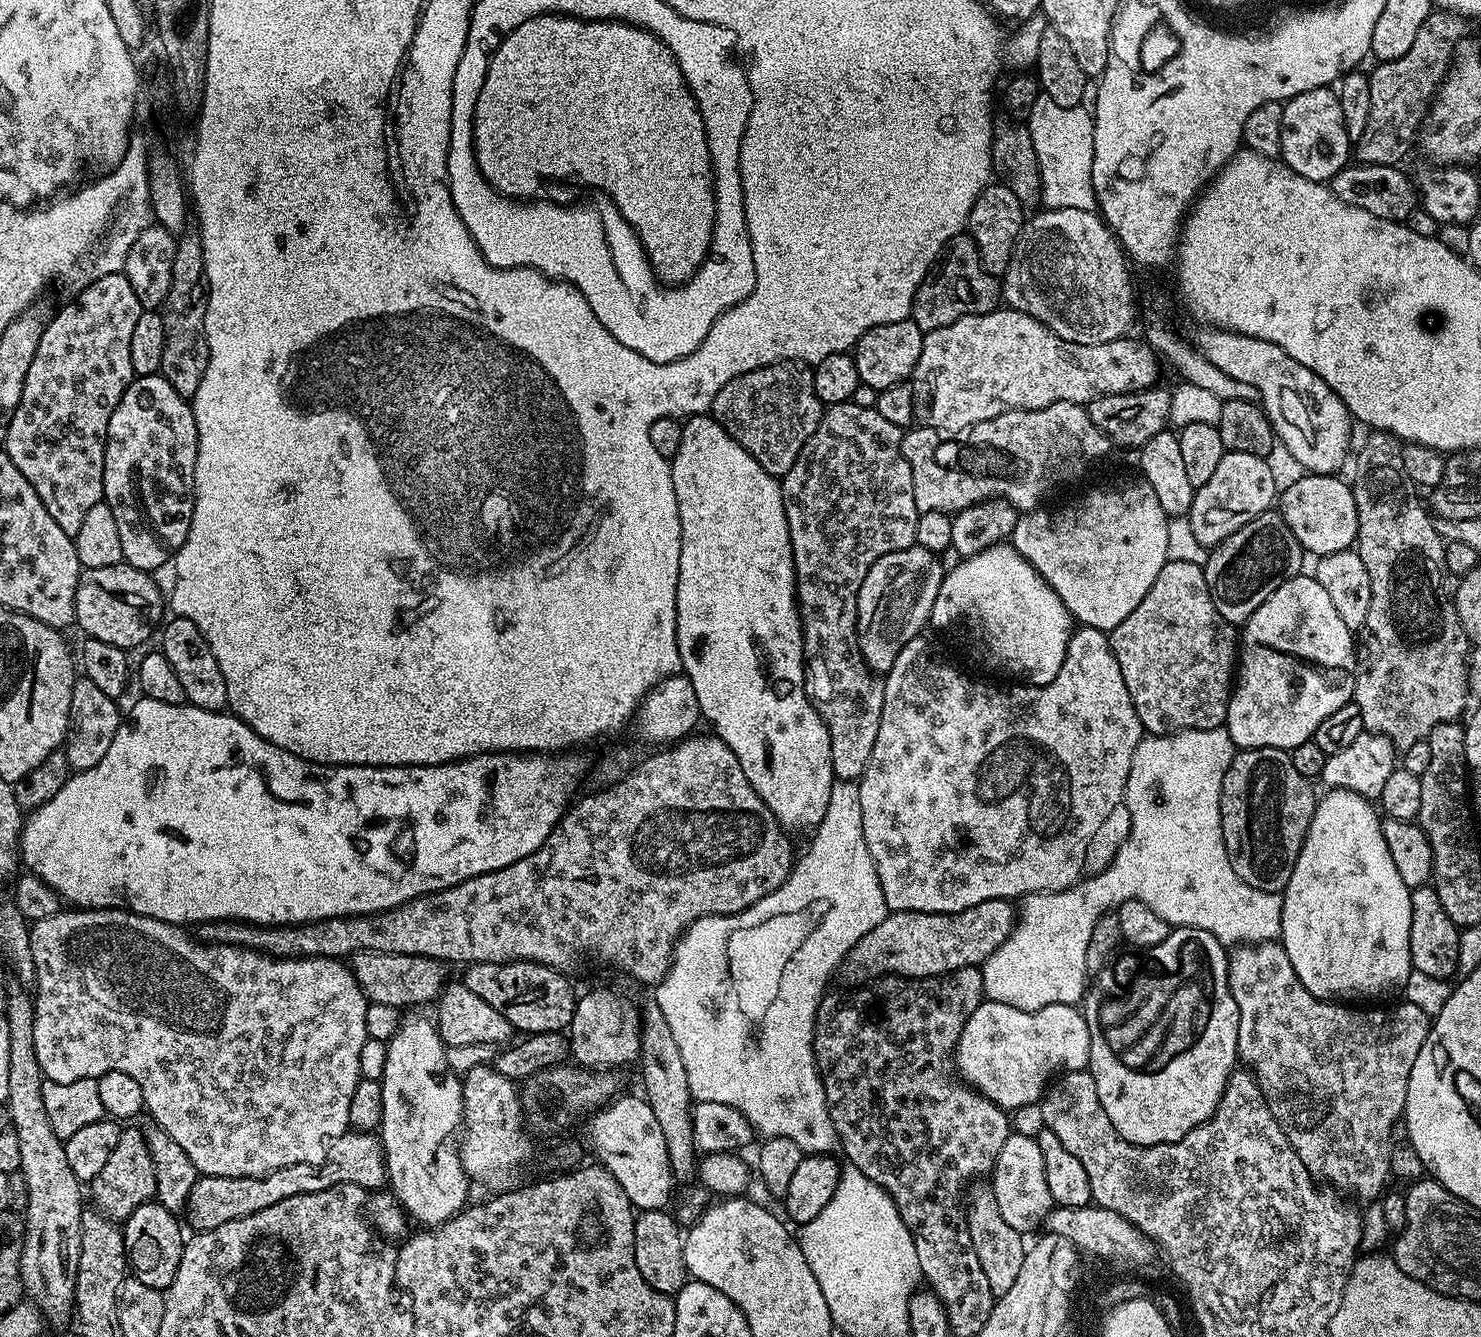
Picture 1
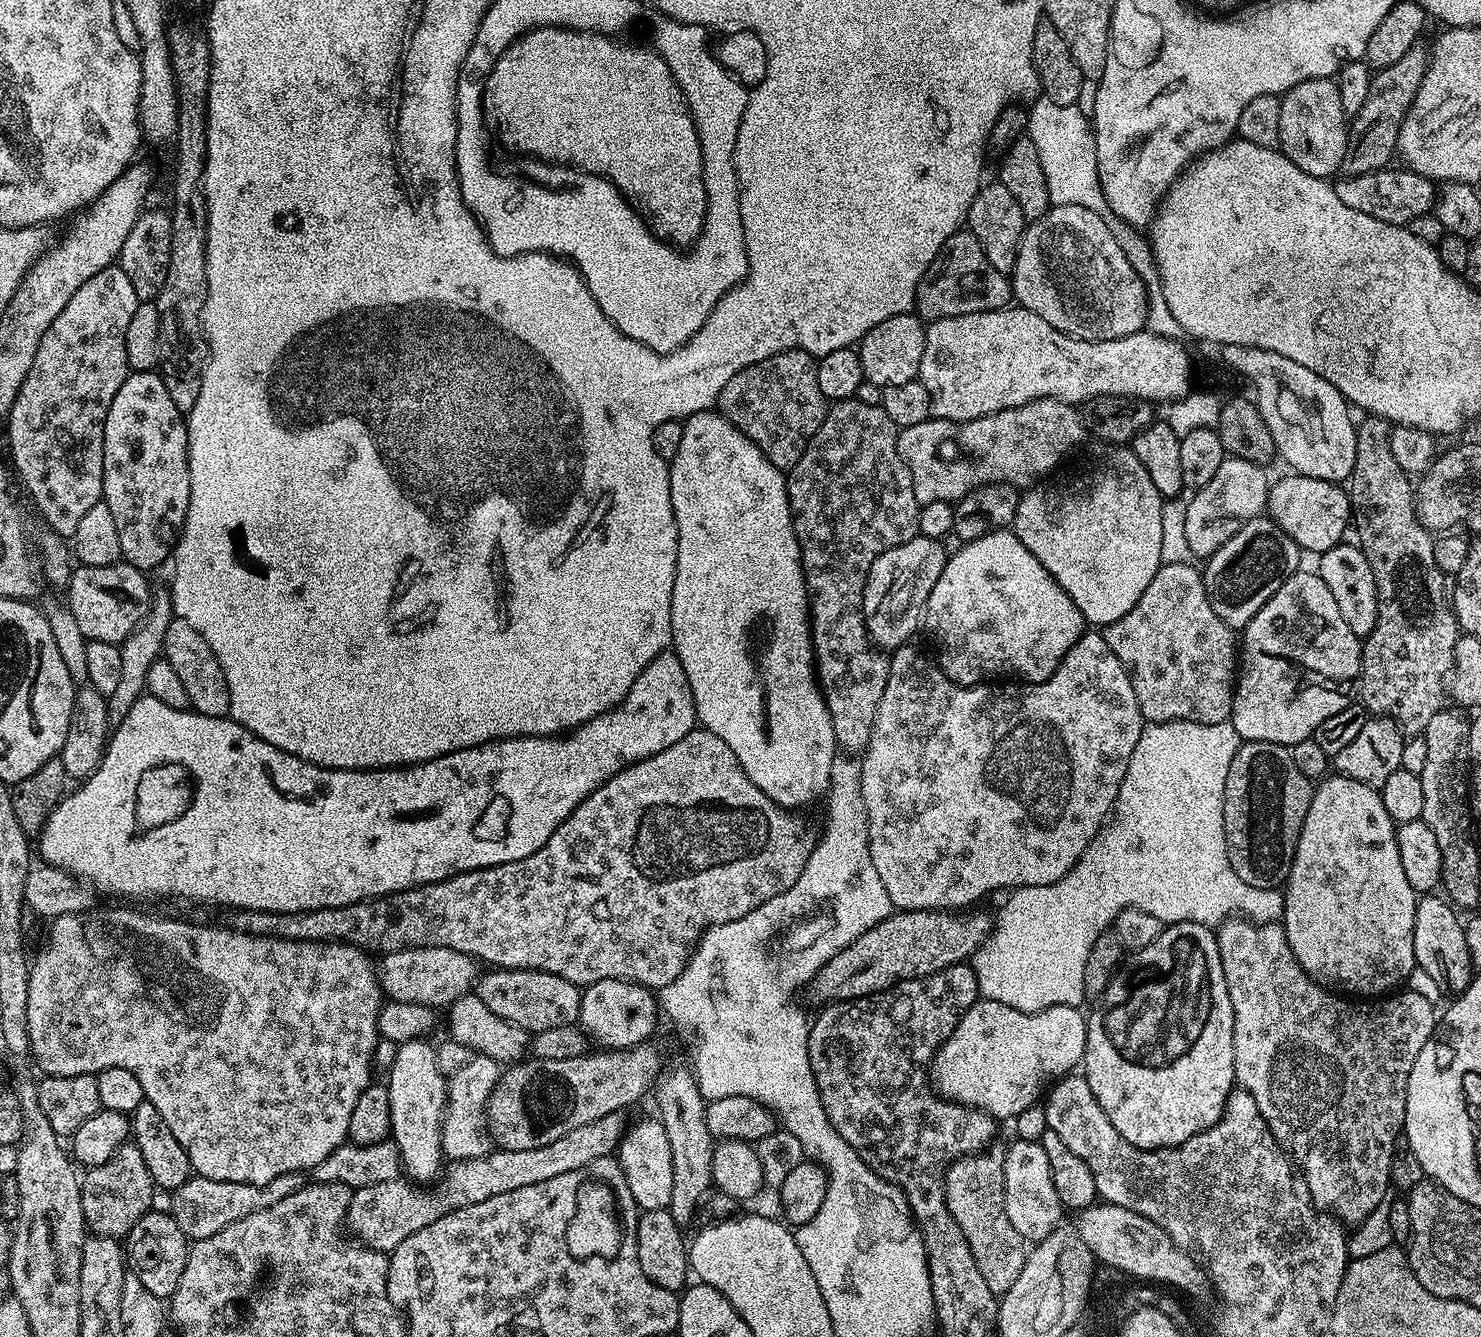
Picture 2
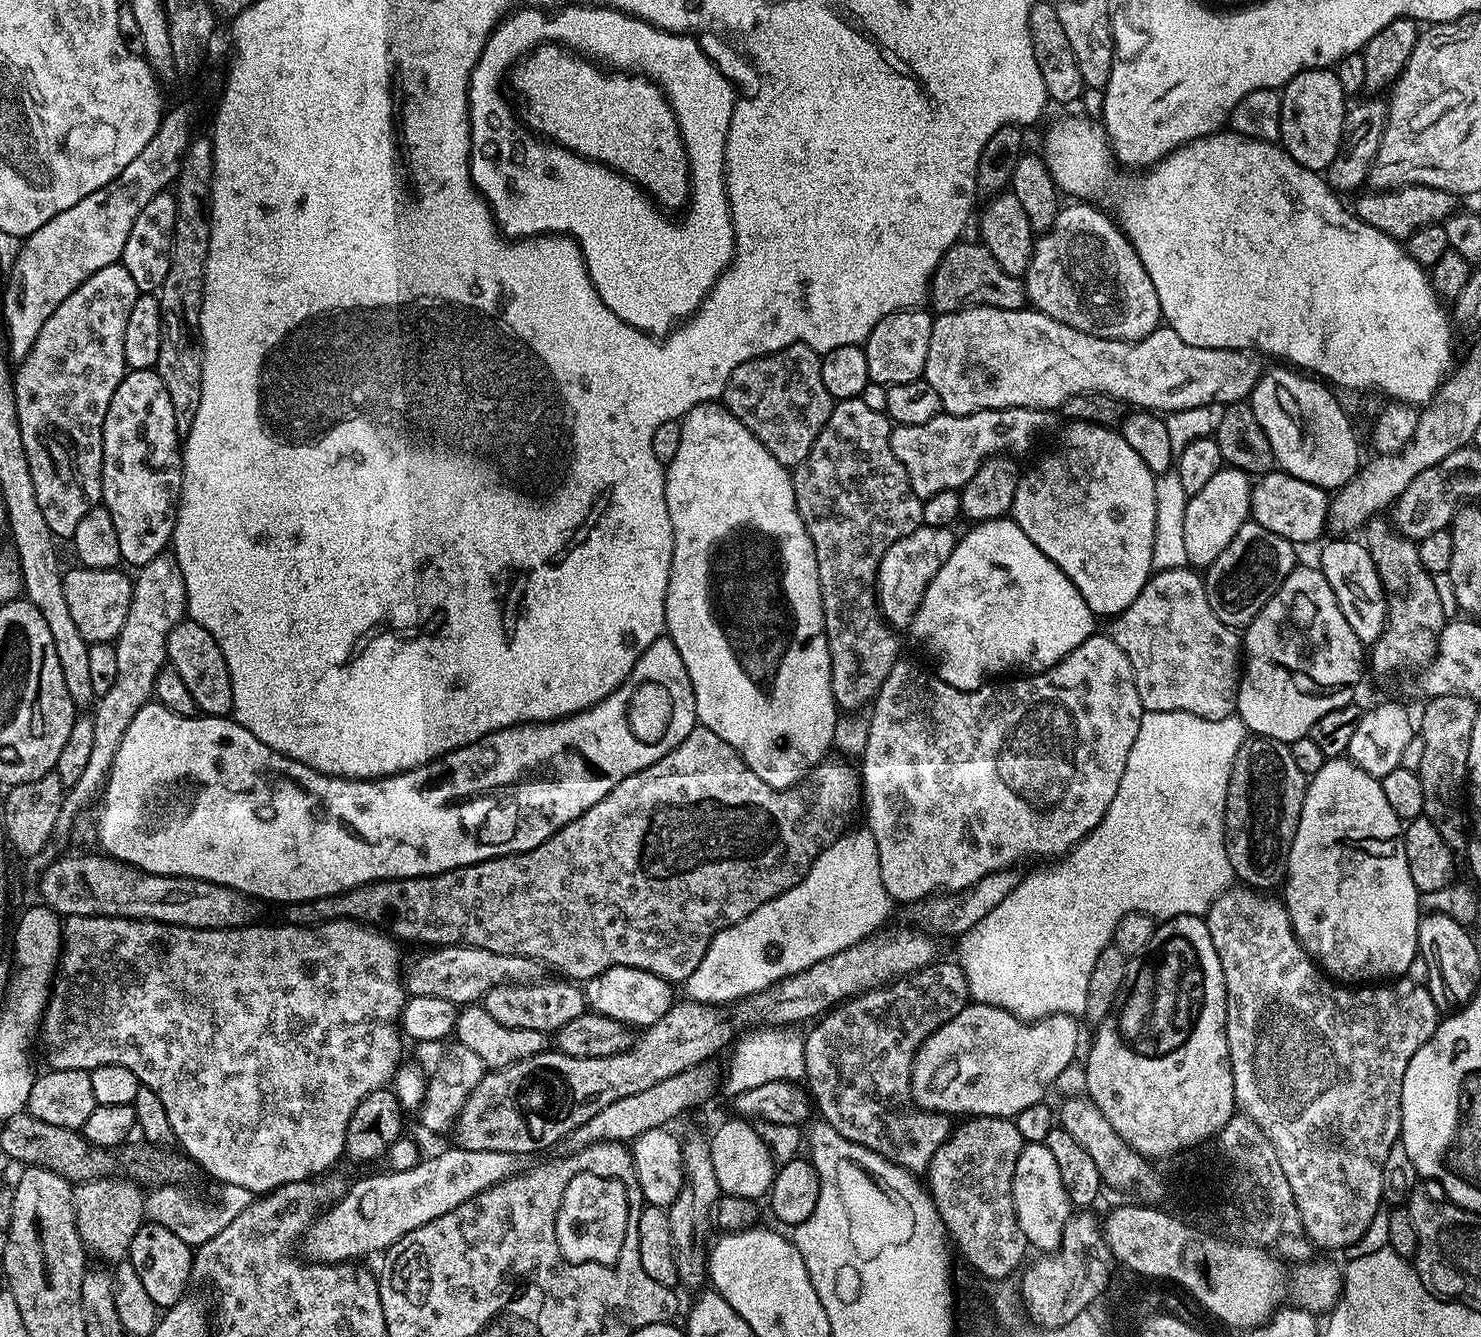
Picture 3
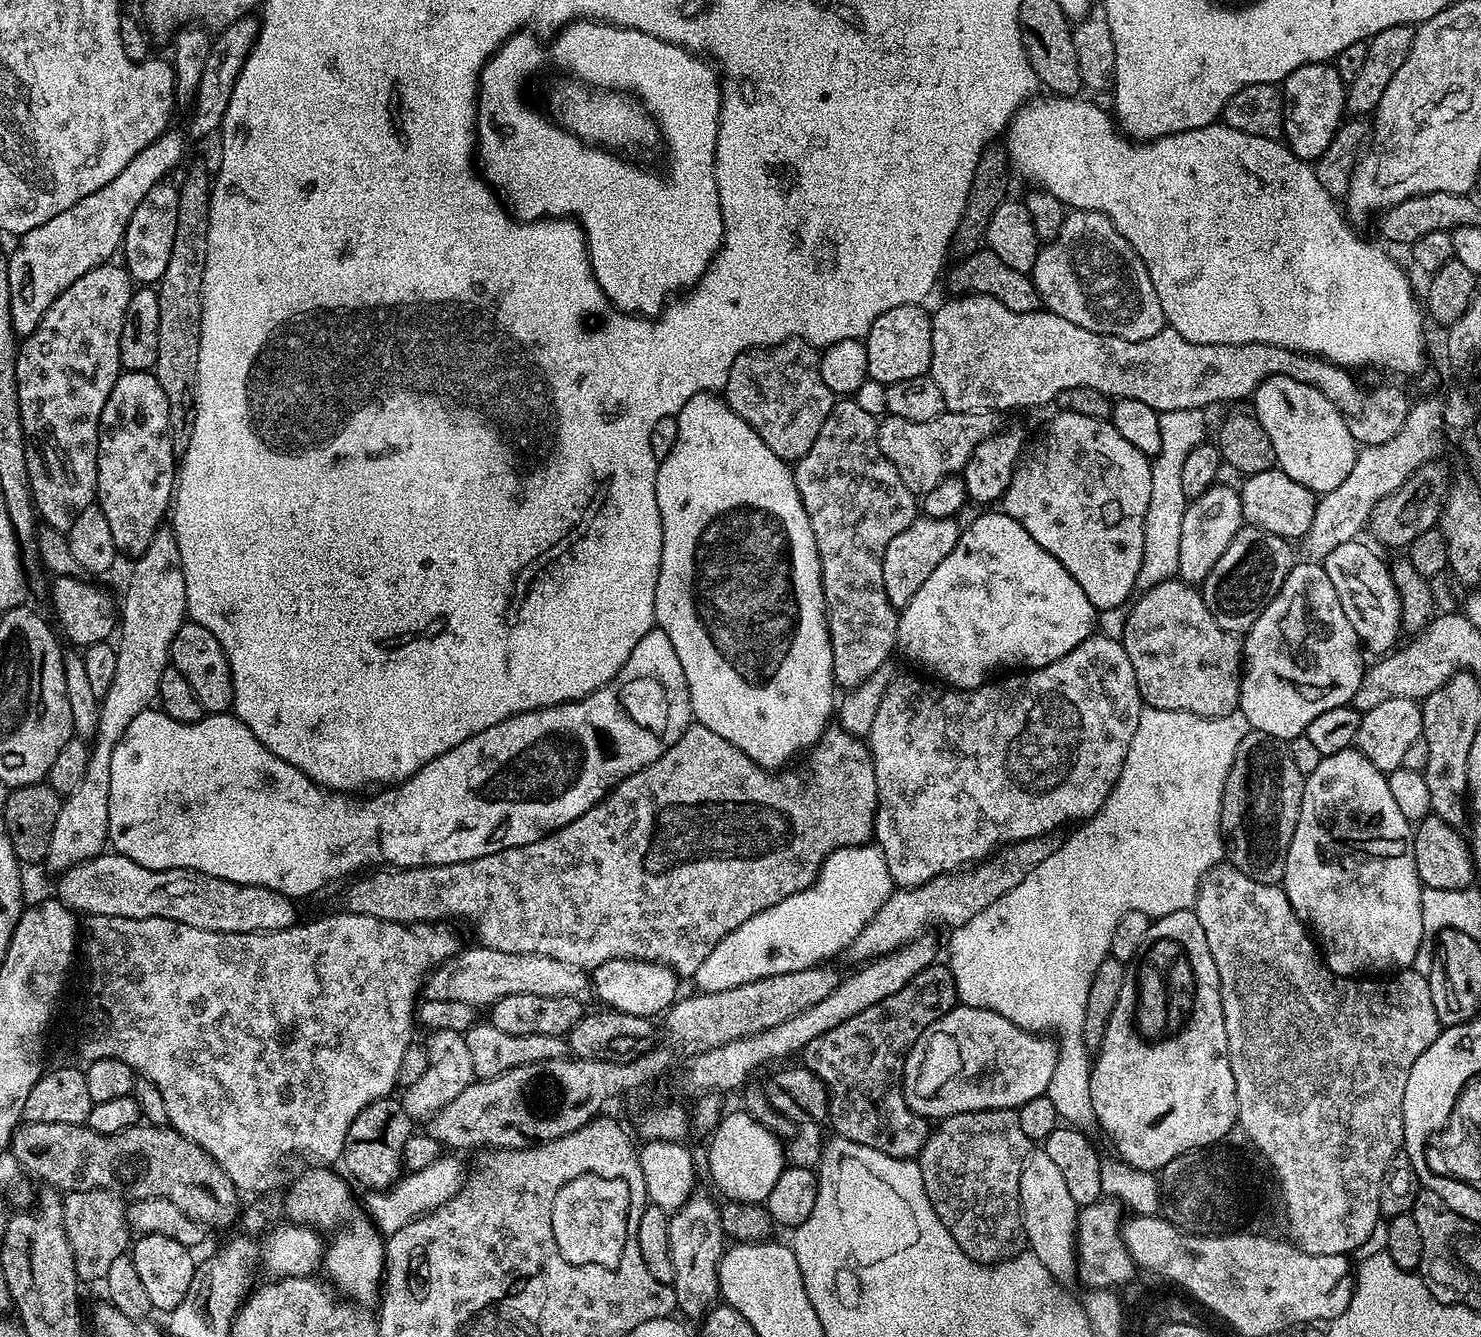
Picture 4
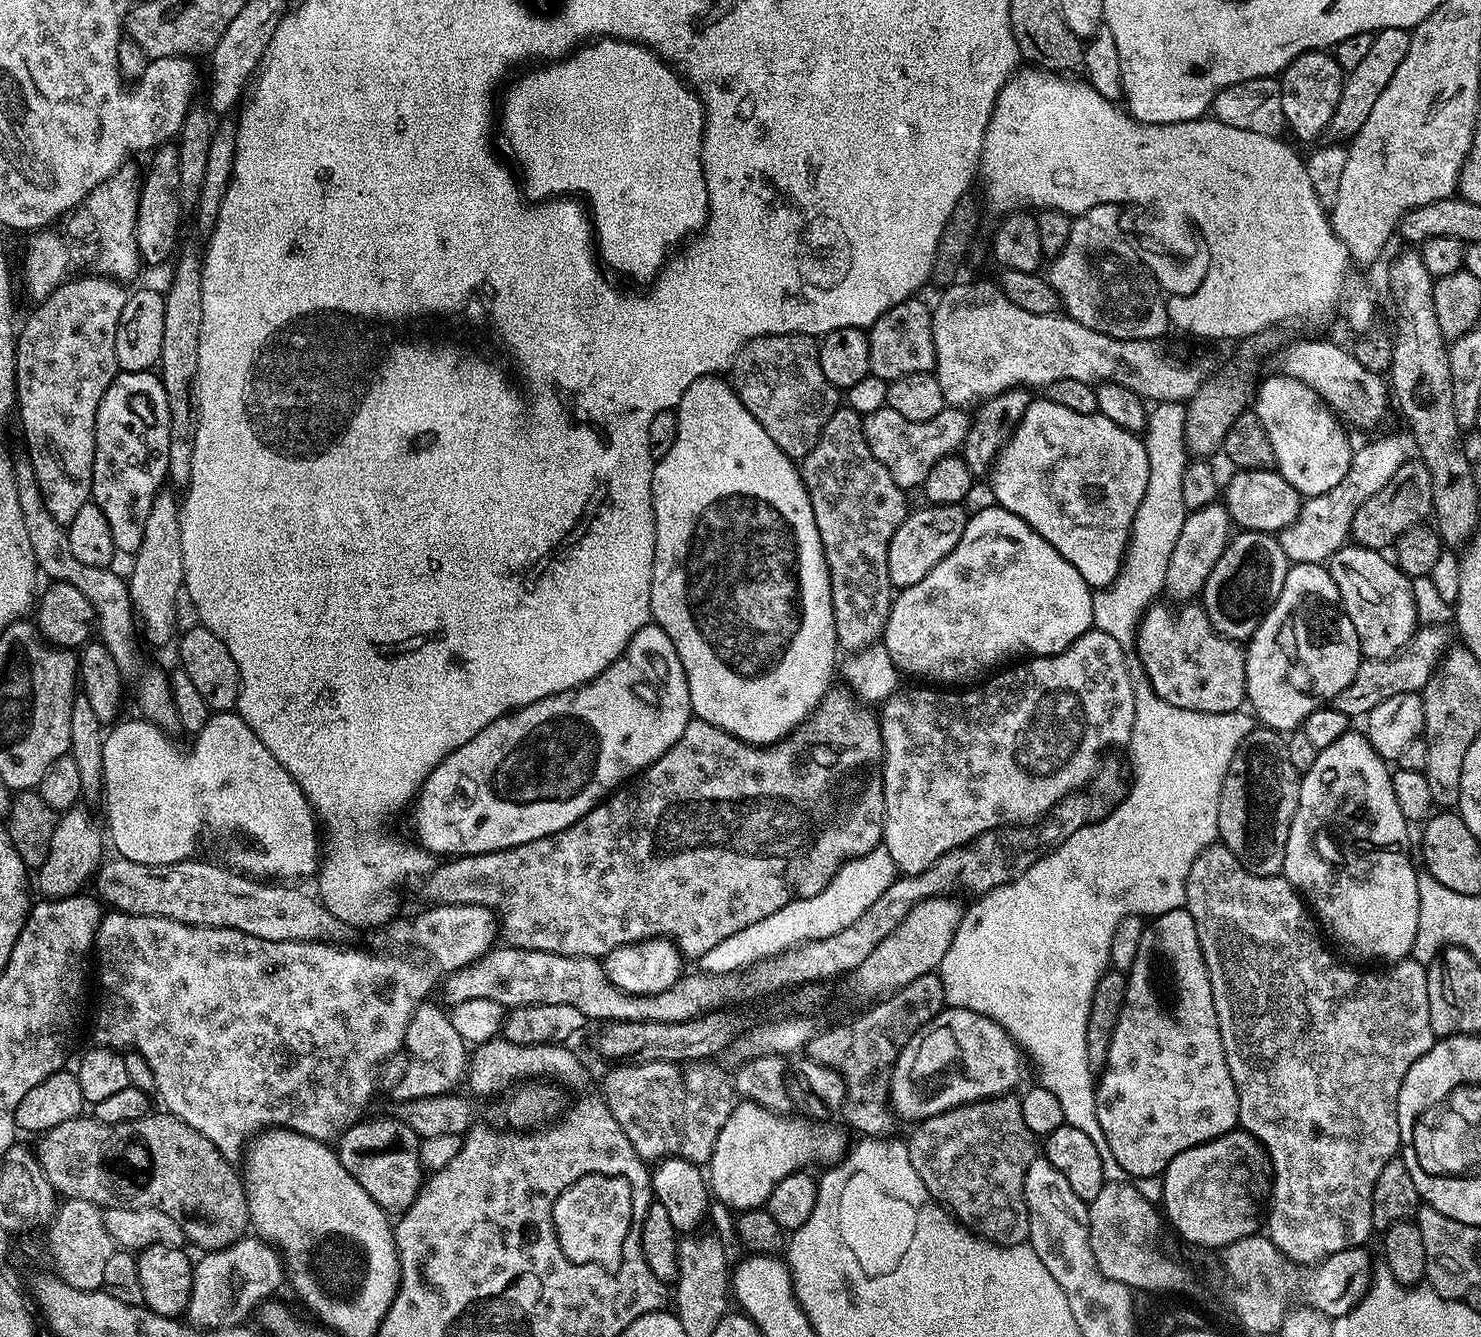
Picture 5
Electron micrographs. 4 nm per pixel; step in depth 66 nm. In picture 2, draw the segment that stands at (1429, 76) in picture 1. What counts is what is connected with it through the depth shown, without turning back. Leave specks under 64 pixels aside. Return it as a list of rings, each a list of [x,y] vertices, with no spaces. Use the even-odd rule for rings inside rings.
[[[1418,42],[1394,66],[1379,69],[1370,82],[1370,94],[1366,94],[1366,102],[1362,110],[1351,121],[1348,134],[1348,159],[1344,161],[1343,171],[1349,176],[1361,176],[1367,172],[1377,172],[1379,168],[1389,167],[1393,163],[1397,151],[1396,139],[1400,133],[1400,123],[1418,94],[1418,86],[1422,82],[1424,72],[1428,69],[1426,48]]]

